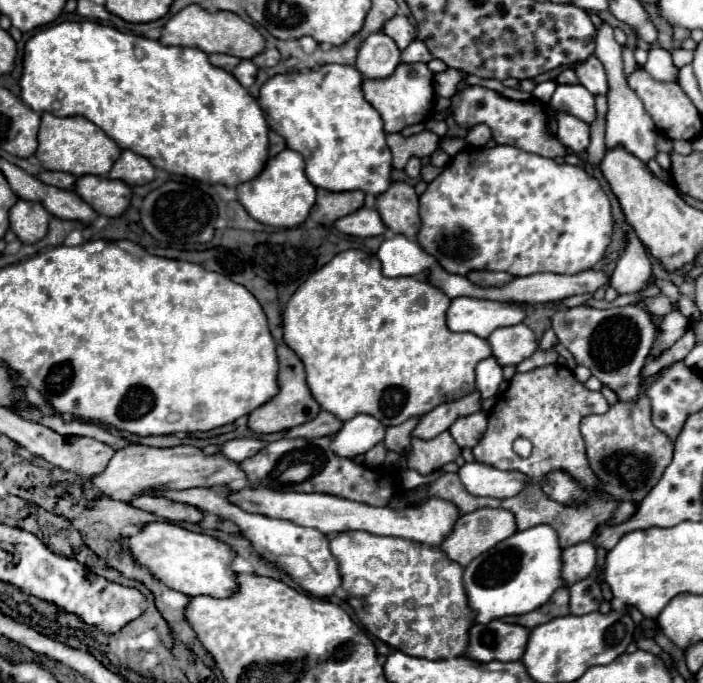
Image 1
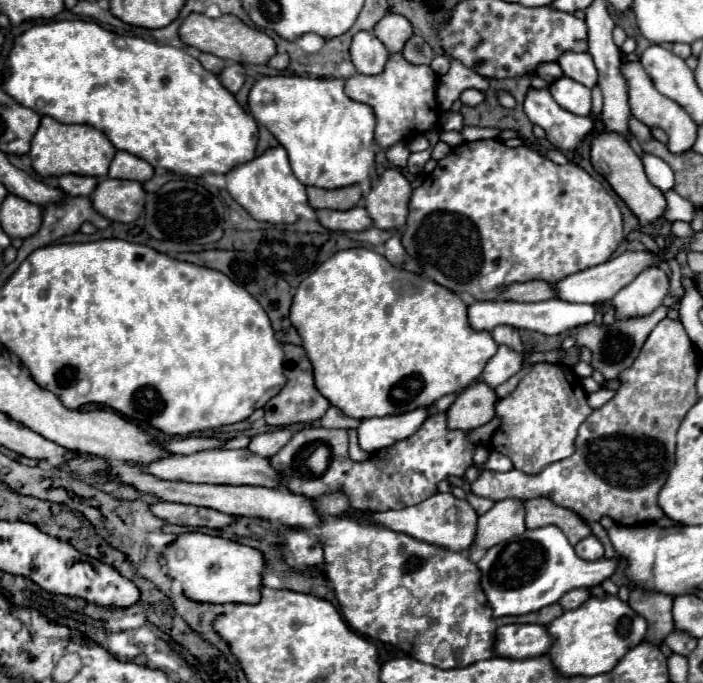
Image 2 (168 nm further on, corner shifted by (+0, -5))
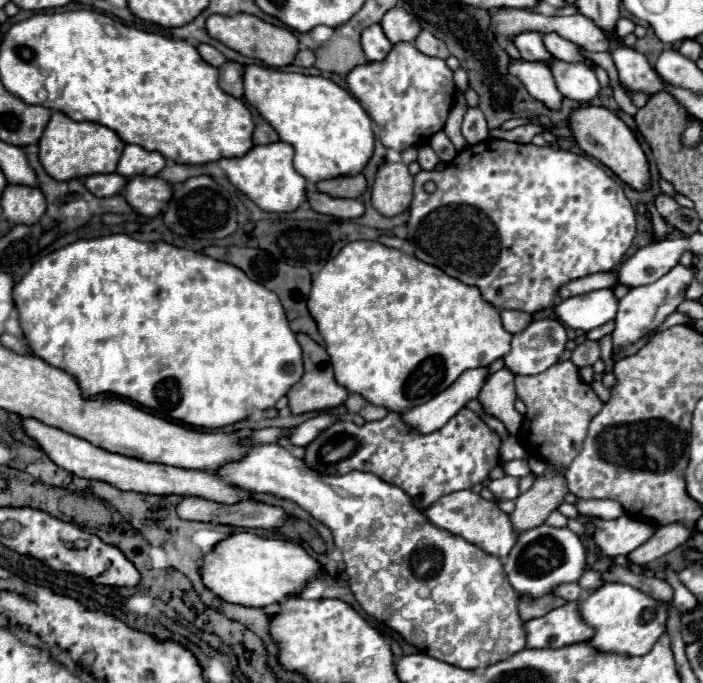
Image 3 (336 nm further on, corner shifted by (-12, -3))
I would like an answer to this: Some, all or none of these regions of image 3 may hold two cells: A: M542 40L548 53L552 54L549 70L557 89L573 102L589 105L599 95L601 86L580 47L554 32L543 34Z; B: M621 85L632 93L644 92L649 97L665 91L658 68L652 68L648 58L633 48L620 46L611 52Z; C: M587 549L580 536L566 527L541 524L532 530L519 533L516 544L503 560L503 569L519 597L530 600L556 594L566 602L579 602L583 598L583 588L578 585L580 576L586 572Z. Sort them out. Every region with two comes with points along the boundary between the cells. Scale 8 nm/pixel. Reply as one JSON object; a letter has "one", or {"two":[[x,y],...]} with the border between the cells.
{"A":{"two":[[552,57],[562,61],[582,61],[585,63]]},"B":"one","C":{"two":[[577,583],[575,581],[561,583],[553,592]]}}

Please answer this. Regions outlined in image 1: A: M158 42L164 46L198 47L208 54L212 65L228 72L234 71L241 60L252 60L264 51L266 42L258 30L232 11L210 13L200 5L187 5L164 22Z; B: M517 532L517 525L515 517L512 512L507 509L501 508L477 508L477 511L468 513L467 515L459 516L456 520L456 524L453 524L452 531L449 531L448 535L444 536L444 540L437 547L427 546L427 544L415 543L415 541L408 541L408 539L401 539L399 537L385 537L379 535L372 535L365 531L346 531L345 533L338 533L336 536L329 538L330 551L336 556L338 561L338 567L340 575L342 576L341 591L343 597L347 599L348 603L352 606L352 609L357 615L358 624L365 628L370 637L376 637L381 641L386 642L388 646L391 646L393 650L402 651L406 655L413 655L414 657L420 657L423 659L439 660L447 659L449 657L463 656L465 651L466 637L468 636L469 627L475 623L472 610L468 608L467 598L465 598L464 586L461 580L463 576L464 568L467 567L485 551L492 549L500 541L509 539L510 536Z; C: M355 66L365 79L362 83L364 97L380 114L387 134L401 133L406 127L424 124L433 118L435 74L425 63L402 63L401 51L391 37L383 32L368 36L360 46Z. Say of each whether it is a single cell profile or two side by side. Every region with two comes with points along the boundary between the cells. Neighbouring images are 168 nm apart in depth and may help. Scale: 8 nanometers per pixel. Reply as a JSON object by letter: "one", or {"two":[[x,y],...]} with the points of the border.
{"A":{"two":[[208,55],[219,52],[231,54],[240,60]]},"B":{"two":[[436,547],[449,560],[456,562],[463,568]]},"C":{"two":[[400,61],[389,76],[385,78],[367,78],[365,80]]}}

